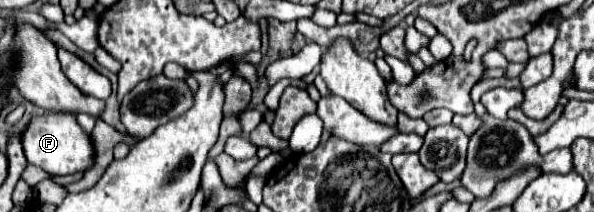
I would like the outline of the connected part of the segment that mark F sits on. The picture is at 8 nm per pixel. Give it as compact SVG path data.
M44 112L28 124L28 128L22 134L22 144L24 152L30 164L46 170L48 174L76 174L76 172L86 172L88 168L94 166L96 160L96 150L90 134L86 134L80 124L76 122L74 114L52 114Z

